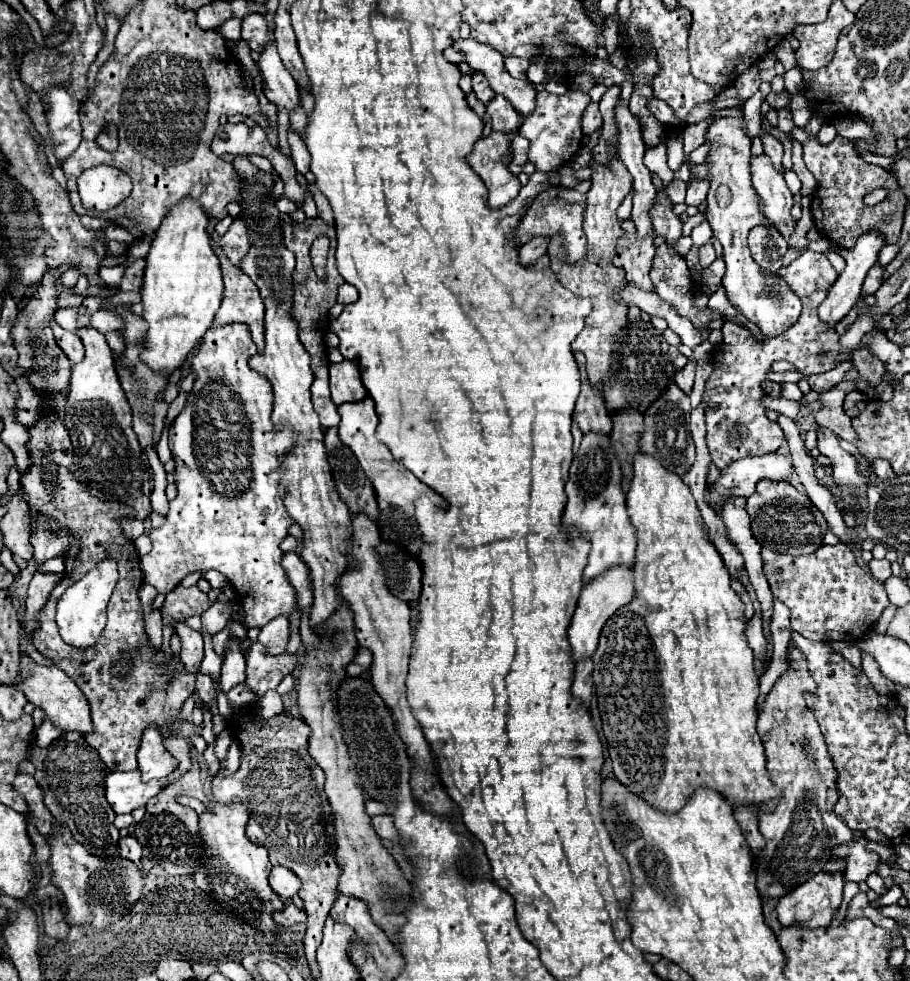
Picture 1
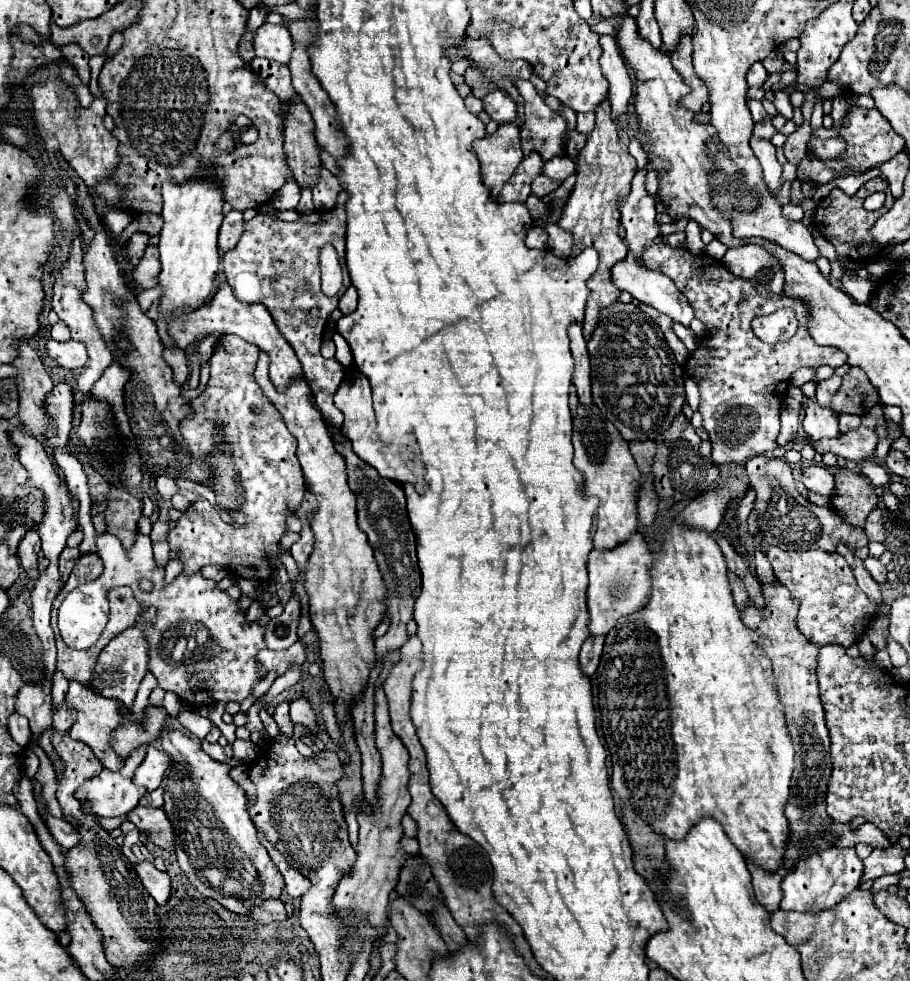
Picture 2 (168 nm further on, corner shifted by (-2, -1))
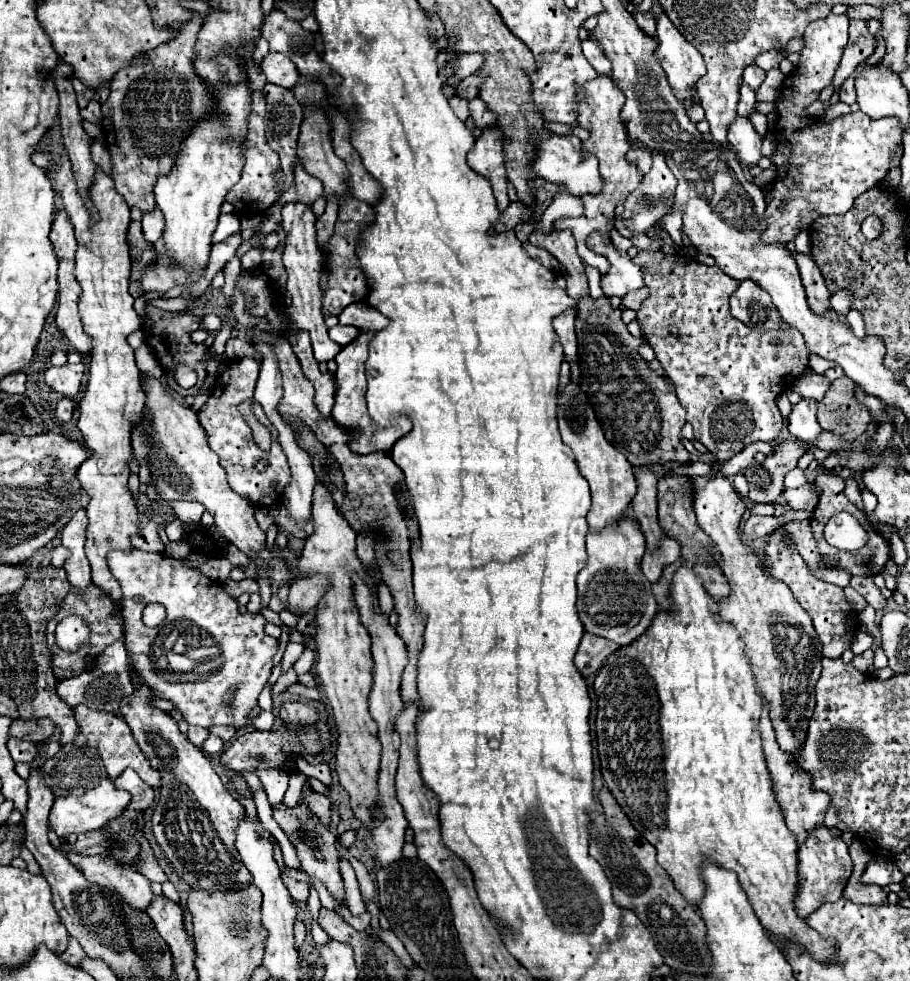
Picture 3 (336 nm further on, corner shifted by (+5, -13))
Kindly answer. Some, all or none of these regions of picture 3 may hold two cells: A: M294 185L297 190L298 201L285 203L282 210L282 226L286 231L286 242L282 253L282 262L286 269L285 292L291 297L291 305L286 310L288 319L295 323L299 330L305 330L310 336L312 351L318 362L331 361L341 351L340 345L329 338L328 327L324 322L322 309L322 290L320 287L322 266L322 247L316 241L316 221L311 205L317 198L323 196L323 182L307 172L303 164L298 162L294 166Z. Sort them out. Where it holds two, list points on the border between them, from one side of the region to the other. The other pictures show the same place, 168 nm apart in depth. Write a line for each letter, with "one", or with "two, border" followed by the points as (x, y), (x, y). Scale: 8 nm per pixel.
A: one

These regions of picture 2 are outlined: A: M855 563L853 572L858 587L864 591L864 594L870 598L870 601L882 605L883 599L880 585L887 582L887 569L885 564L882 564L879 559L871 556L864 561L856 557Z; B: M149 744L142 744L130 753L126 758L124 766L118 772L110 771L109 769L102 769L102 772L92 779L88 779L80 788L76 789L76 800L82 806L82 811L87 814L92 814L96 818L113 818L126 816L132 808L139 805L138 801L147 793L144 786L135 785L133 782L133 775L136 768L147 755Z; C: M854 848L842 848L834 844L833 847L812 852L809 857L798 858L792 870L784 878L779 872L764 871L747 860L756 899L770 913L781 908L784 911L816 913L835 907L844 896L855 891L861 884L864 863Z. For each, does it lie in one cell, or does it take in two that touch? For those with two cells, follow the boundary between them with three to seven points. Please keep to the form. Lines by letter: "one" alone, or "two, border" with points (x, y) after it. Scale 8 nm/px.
A: two, border (863, 561), (862, 567), (880, 584)
B: one
C: two, border (782, 877), (780, 881), (782, 891), (780, 908)

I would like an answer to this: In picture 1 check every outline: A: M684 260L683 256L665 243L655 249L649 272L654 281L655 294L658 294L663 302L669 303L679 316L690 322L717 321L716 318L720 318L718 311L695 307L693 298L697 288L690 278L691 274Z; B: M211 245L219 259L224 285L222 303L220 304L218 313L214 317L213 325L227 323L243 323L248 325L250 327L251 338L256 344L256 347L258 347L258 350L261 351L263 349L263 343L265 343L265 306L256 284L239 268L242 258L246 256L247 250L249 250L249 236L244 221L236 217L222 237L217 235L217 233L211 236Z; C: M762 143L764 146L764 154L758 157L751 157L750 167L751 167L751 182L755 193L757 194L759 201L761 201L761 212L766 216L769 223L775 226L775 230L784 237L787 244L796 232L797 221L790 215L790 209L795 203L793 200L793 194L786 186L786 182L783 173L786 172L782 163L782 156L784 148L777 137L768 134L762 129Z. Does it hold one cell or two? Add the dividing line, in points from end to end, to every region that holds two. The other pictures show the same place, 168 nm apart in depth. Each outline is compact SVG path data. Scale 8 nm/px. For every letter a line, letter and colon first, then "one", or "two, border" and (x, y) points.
A: one
B: two, border (221, 237), (219, 241), (222, 250), (238, 266)
C: two, border (764, 154), (769, 158), (773, 167), (782, 173)

